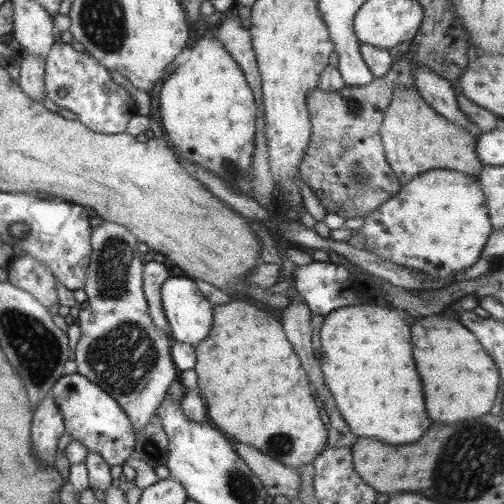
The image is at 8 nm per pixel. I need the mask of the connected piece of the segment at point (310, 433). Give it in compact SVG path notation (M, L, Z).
M229 301L221 306L213 305L213 314L211 314L213 320L211 320L211 328L207 332L207 336L194 347L195 366L193 370L197 376L197 386L199 386L199 393L202 399L205 401L206 417L209 423L211 423L217 431L220 431L225 436L231 436L233 440L241 444L249 444L250 447L255 448L262 454L269 456L273 461L279 462L286 468L296 469L300 466L309 465L323 450L323 445L327 441L328 430L325 430L319 414L317 414L317 406L311 392L309 392L309 382L307 382L307 376L295 356L295 352L291 348L291 344L287 341L285 333L277 315L273 312L260 310L251 304L247 304L244 301Z

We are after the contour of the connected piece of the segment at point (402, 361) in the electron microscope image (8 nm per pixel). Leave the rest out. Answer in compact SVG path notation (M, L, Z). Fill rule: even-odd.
M378 302L335 308L324 315L318 336L320 348L316 351L316 356L321 362L325 386L331 393L341 418L355 437L373 438L382 444L393 446L410 444L421 438L421 434L427 430L427 424L431 422L425 416L421 382L411 358L409 326L396 310L385 308Z

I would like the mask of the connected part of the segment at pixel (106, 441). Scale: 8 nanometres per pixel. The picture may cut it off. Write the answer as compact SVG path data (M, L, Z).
M73 372L63 374L53 386L50 396L62 415L64 432L79 441L88 451L99 454L109 466L122 466L127 458L134 455L136 433L123 410L99 386Z

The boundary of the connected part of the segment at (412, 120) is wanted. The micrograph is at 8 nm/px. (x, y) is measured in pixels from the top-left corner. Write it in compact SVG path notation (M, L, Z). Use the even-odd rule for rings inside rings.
M393 88L391 93L393 96L383 112L379 134L385 158L399 184L404 185L413 176L437 168L455 170L471 178L480 174L483 164L477 159L473 134L465 132L429 108L415 89Z

